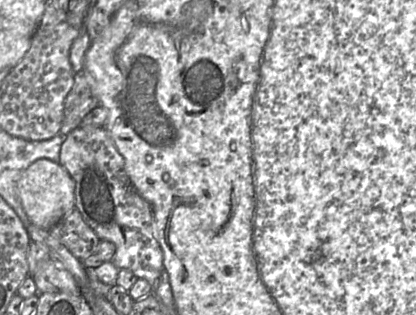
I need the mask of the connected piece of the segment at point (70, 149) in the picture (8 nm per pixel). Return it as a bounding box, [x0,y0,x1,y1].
[59,126,164,288]

